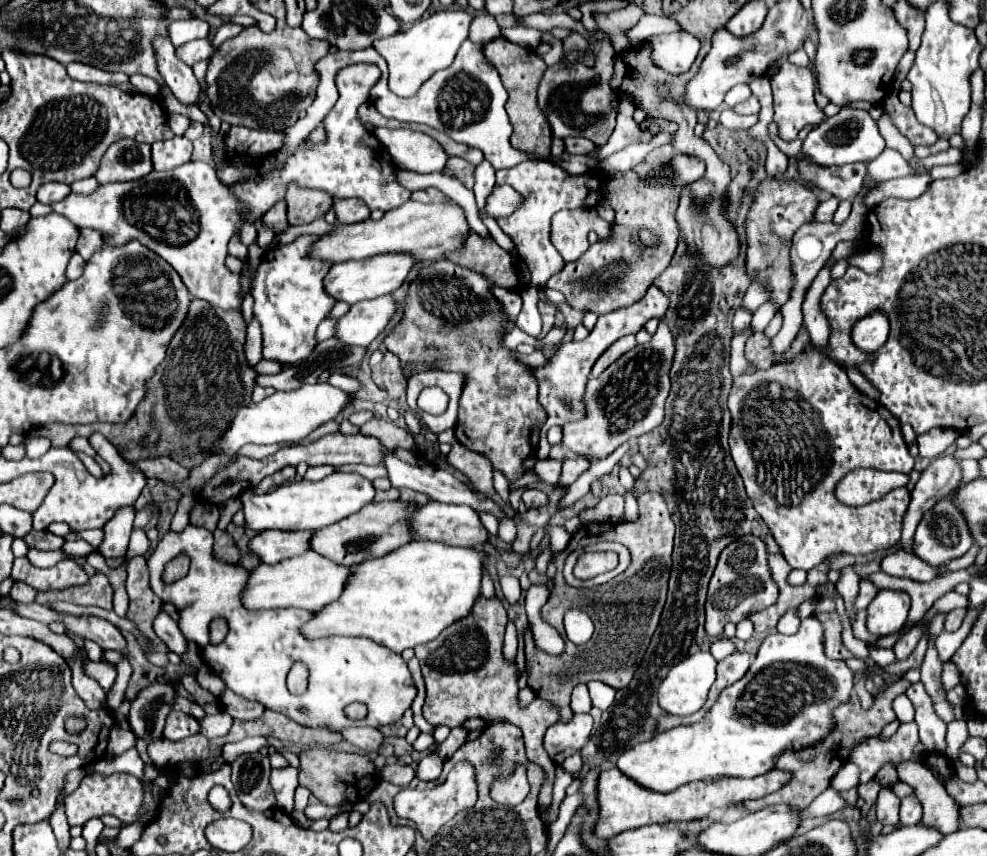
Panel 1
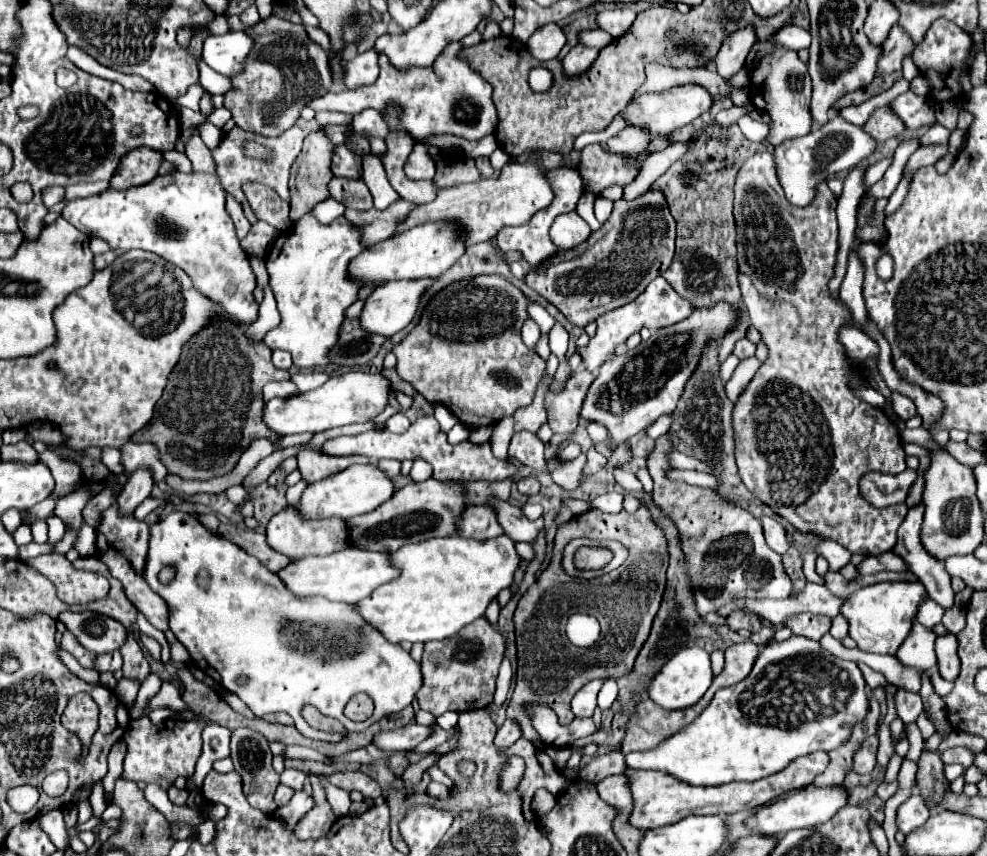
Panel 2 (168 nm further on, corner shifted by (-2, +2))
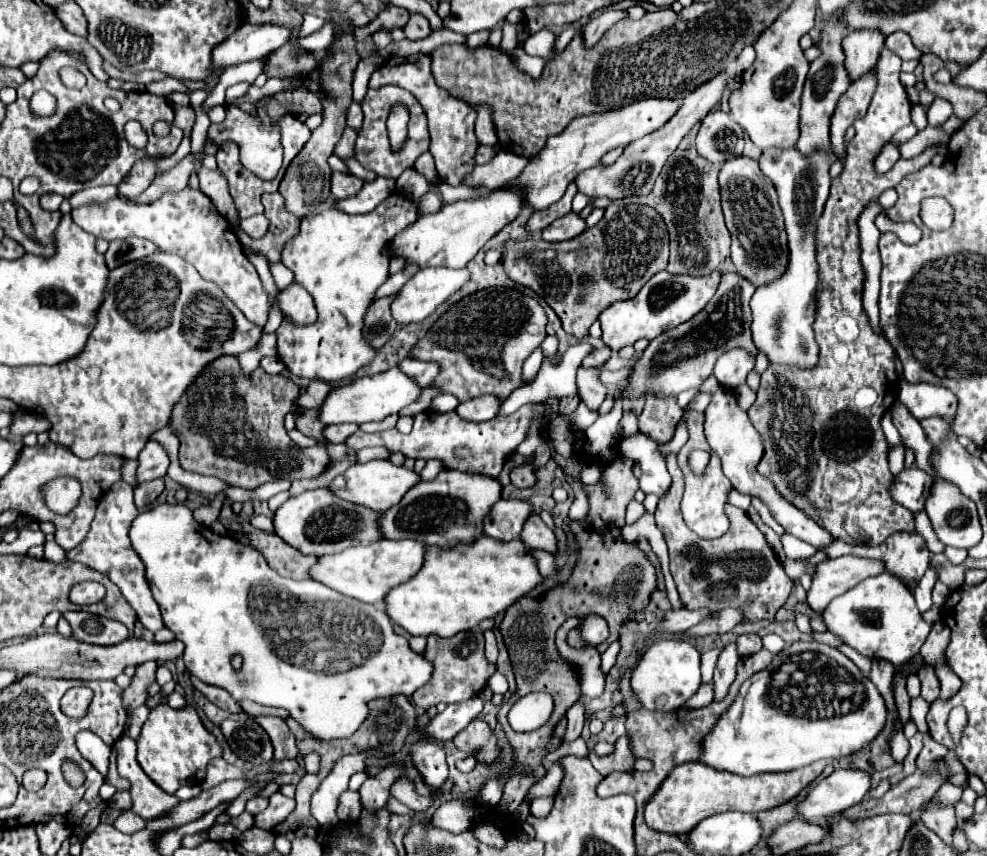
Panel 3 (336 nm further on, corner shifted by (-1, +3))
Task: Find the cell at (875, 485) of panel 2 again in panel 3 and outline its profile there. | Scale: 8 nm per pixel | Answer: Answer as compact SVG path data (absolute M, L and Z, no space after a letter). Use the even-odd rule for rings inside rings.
M906 468L900 472L900 476L894 478L894 486L890 490L898 504L906 506L910 512L916 514L924 510L924 502L930 494L932 484L934 484L934 478L924 470Z

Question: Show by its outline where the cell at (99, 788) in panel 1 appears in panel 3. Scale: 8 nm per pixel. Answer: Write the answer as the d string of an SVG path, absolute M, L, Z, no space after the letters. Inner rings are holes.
M160 704L154 708L142 726L142 734L138 738L138 762L142 770L168 794L174 794L180 786L198 786L204 782L206 766L210 760L222 756L222 746L206 730L196 708L186 704L184 708L170 708Z

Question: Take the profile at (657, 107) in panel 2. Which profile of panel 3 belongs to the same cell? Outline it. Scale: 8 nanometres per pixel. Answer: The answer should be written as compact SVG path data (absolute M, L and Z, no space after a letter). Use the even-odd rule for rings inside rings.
M650 98L650 100L642 100L642 102L636 102L636 104L618 108L618 110L578 116L566 126L566 130L562 134L548 138L544 150L538 156L534 156L528 162L528 166L524 168L524 172L512 182L530 182L530 198L526 198L526 204L532 206L534 210L550 206L564 196L568 184L580 172L584 172L592 166L598 166L600 158L608 150L626 146L638 138L662 128L674 116L678 106L680 106L680 100Z

